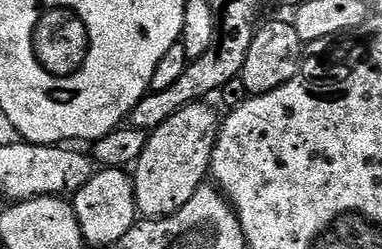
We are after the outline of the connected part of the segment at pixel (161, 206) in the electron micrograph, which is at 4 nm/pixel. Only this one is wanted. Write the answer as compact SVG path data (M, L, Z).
M206 101L189 104L148 133L145 152L133 163L135 208L144 219L175 214L185 208L185 204L193 200L193 192L208 181L211 157L219 139L221 114L207 105L211 104Z

